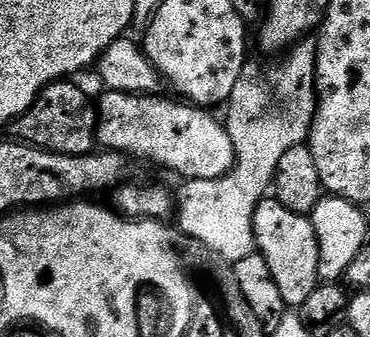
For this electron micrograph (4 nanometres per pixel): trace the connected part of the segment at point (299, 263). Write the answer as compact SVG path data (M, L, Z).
M265 197L254 213L254 233L256 234L256 251L262 257L266 257L266 265L270 265L270 273L274 273L274 282L282 293L285 308L300 308L306 301L306 297L310 297L310 293L314 293L314 289L321 282L318 273L320 246L311 218L286 209L286 205L282 205L275 197Z

